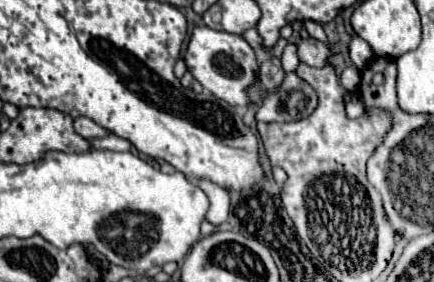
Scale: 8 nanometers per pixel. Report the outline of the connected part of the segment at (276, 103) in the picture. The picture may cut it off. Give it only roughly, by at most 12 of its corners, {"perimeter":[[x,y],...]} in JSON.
{"perimeter":[[295,73],[269,91],[257,121],[299,121],[317,93]]}

